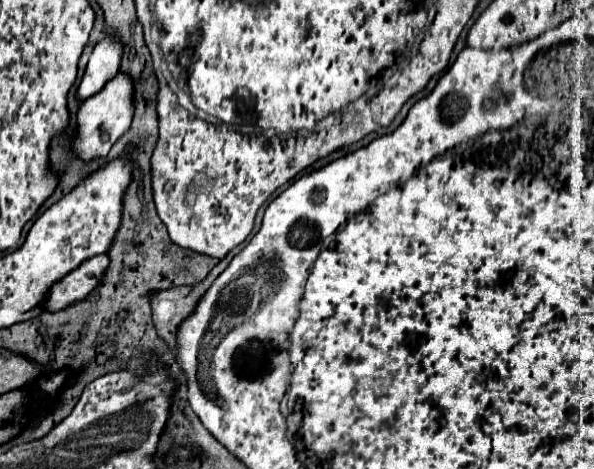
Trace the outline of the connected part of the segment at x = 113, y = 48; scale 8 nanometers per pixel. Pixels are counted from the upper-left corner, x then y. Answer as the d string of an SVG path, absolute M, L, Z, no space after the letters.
M103 37L101 43L95 45L93 55L87 63L85 75L77 87L77 99L85 101L97 95L107 81L117 75L119 69L119 45L111 41L111 37Z

